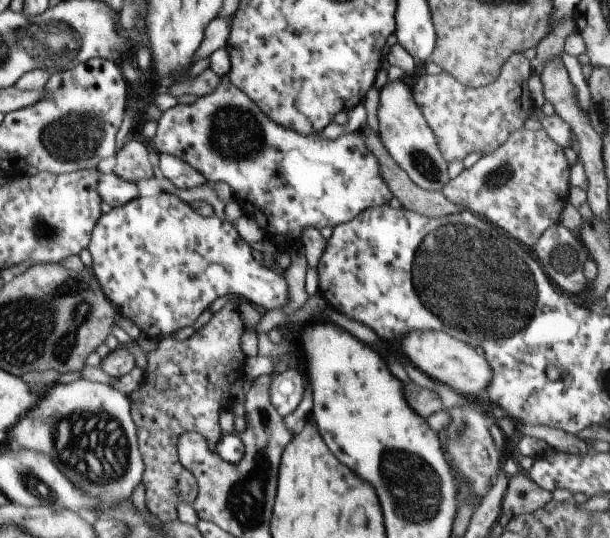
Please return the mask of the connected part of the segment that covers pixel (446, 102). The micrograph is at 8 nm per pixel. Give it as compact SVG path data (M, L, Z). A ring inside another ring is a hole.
M516 52L502 64L498 77L493 82L478 89L459 84L444 70L436 75L424 74L416 79L412 90L414 101L432 130L438 149L447 165L452 161L462 161L464 156L472 151L482 151L482 155L492 153L506 141L509 134L518 131L524 125L524 121L533 116L534 107L527 96L527 79L532 73L530 68L529 60L522 52Z

